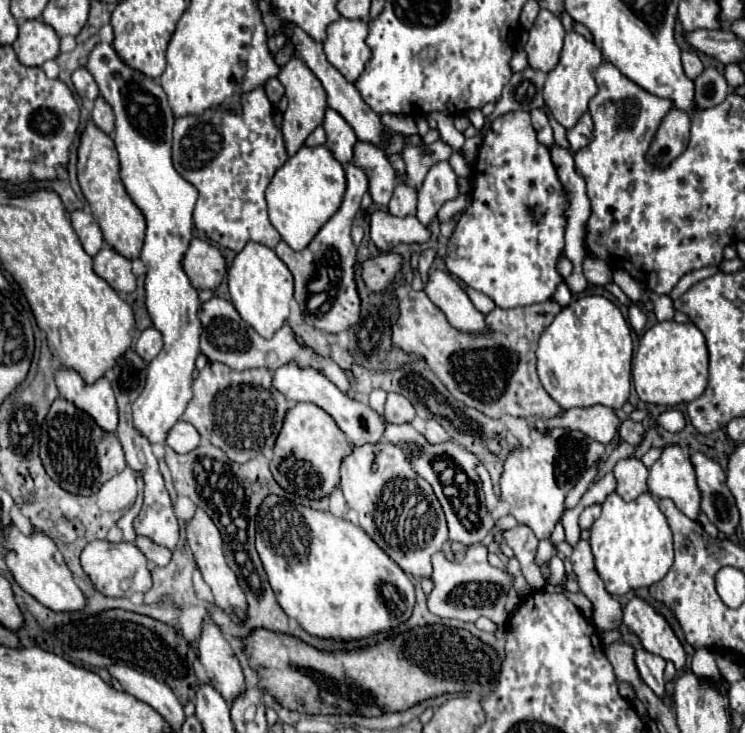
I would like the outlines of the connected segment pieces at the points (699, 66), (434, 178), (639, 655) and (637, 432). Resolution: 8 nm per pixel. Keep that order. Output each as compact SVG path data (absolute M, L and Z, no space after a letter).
M685 51L683 57L681 57L681 61L683 61L685 75L687 75L689 79L697 79L699 73L703 73L703 69L705 69L703 63L701 63L701 59L697 57L695 51Z
M447 161L435 163L425 177L423 187L419 189L417 219L427 225L437 215L441 205L457 195L457 175L453 173L451 165Z
M625 627L619 629L623 633L623 641L631 643L635 647L635 663L637 663L637 669L643 677L643 681L659 695L659 697L665 697L665 677L663 677L663 669L665 669L665 661L661 657L655 657L647 651L643 651L643 647L639 645L639 639L629 633Z
M625 419L619 427L619 437L621 441L627 441L631 445L639 445L643 441L643 435L645 435L645 429L641 423L635 423L631 419Z

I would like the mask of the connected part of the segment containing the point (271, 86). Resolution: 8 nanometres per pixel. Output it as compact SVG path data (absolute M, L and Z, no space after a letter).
M269 79L265 85L265 93L269 97L269 101L273 103L273 107L279 103L279 99L285 95L285 87L281 85L279 79Z

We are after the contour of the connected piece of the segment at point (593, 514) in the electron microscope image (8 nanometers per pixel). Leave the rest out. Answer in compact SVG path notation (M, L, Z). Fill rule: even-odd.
M599 505L587 507L587 509L581 513L581 517L579 517L579 527L581 527L583 531L589 529L589 527L593 525L593 521L599 517L599 513L601 513L601 507L599 507Z

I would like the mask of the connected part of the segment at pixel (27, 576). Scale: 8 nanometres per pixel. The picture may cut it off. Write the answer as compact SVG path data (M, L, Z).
M15 525L7 527L5 535L7 535L5 547L9 549L5 563L25 593L33 595L39 603L53 609L55 613L75 613L75 611L85 609L87 599L85 599L83 591L75 585L71 571L63 561L61 551L47 535L43 535L41 531L35 531L31 537L27 537L27 535L19 533L15 529Z

